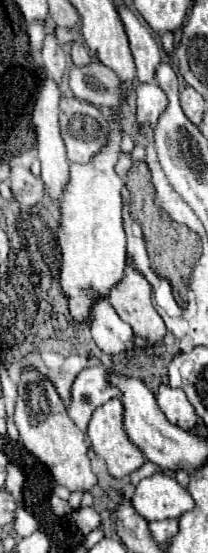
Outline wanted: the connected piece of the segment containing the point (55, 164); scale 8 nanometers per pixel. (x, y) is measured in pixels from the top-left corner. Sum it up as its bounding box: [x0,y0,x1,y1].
[32,80,68,204]

